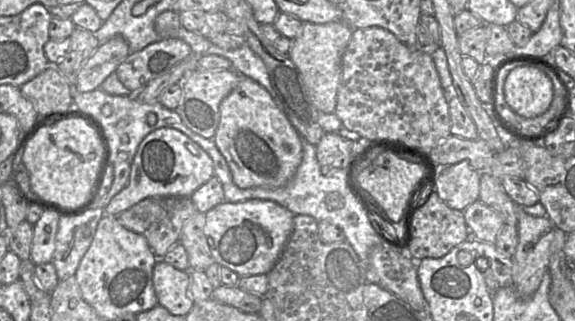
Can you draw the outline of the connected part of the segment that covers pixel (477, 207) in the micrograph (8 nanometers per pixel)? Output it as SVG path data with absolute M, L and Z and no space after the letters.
M480 201L469 205L463 214L474 238L487 243L494 244L499 231L506 224L496 211Z

